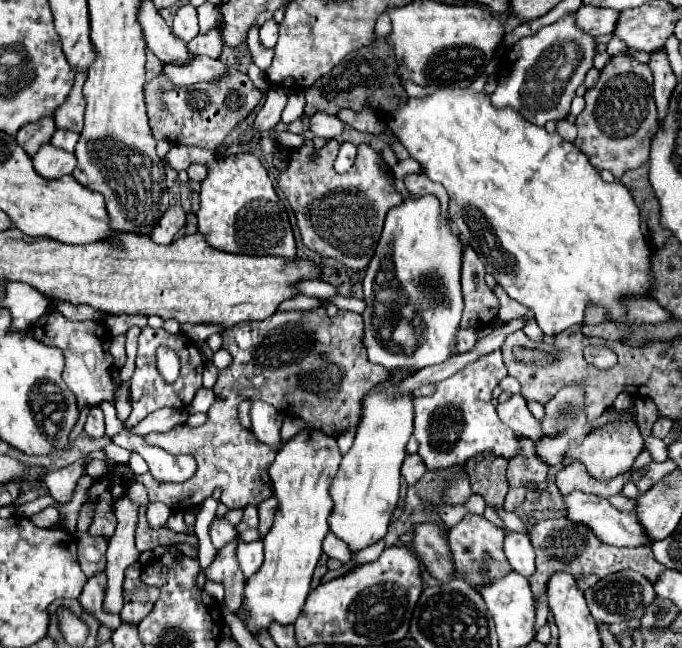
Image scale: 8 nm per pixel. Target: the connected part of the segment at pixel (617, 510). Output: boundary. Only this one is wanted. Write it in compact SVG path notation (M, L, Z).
M572 492L564 498L564 506L568 512L566 516L572 522L580 522L580 524L590 526L604 544L620 546L620 548L652 546L652 540L648 538L648 534L644 532L644 528L640 526L638 518L636 518L636 500L626 498L624 494L602 498L602 496L592 496L592 494L584 494L584 492Z

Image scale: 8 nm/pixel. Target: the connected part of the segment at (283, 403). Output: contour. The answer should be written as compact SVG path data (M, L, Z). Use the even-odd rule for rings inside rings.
M324 306L308 312L276 312L270 318L262 322L248 322L248 324L238 324L234 328L226 328L222 332L224 338L224 350L232 354L232 364L224 370L218 372L218 382L214 384L214 394L216 394L216 404L208 410L208 422L204 426L190 427L186 424L172 428L170 432L152 432L146 436L146 442L156 444L172 454L190 454L196 458L196 474L194 478L182 482L182 484L172 484L172 482L154 482L152 476L136 476L138 482L142 482L150 494L150 500L154 502L164 502L172 506L174 510L186 510L190 506L202 504L216 488L222 490L222 502L228 508L244 508L248 504L258 504L266 498L272 496L272 482L266 472L268 464L274 462L276 450L264 448L262 442L252 440L252 434L244 430L238 422L238 404L244 400L262 400L276 410L288 414L288 416L300 416L304 418L312 428L322 430L324 434L330 436L340 436L346 432L356 420L358 420L358 410L360 410L360 398L376 384L384 382L388 378L386 368L378 364L370 364L366 356L366 348L362 348L362 332L364 332L364 322L360 314L338 310L334 320L326 314ZM340 388L340 402L326 402L326 394L330 390Z

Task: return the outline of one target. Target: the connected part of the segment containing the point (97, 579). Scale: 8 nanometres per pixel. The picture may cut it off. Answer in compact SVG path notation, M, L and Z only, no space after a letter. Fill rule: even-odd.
M100 572L86 582L82 594L78 596L78 602L80 602L82 610L92 614L100 624L106 624L110 628L118 628L120 626L120 616L118 614L108 614L104 610L104 592L106 592L106 576L104 576L104 572Z

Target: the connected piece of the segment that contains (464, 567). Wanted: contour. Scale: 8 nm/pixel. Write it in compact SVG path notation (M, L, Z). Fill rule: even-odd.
M476 514L464 516L464 520L460 524L450 528L448 542L450 542L450 550L452 550L454 564L456 564L460 578L466 580L476 590L480 590L482 586L486 586L486 582L492 582L494 578L502 578L508 572L512 572L512 566L508 564L506 554L502 550L504 538L506 538L506 534L502 528L490 524L484 516L476 516Z

